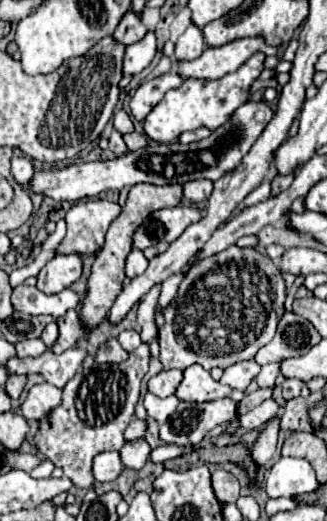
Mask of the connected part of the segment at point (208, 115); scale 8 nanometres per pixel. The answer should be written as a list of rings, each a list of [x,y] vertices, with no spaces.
[[[256,53],[242,67],[238,67],[238,71],[220,79],[186,79],[182,87],[168,91],[164,99],[150,111],[150,115],[144,121],[144,133],[158,143],[174,143],[184,131],[194,131],[198,127],[216,129],[224,125],[230,119],[230,115],[248,99],[248,89],[252,81],[260,75],[262,61],[264,55]]]

